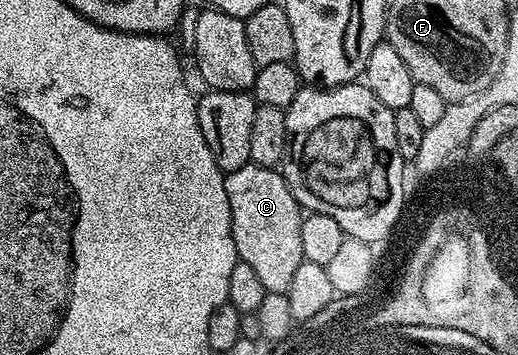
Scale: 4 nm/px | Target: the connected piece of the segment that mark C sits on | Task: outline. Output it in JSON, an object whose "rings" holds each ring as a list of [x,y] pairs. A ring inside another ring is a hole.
{"rings":[[[248,163],[240,170],[225,173],[228,190],[228,206],[232,214],[232,238],[236,242],[239,260],[252,266],[256,278],[260,278],[260,286],[268,292],[286,292],[292,286],[292,278],[296,269],[303,262],[300,250],[300,226],[304,215],[303,209],[296,202],[292,190],[286,184],[281,171],[265,168],[259,164]]]}

